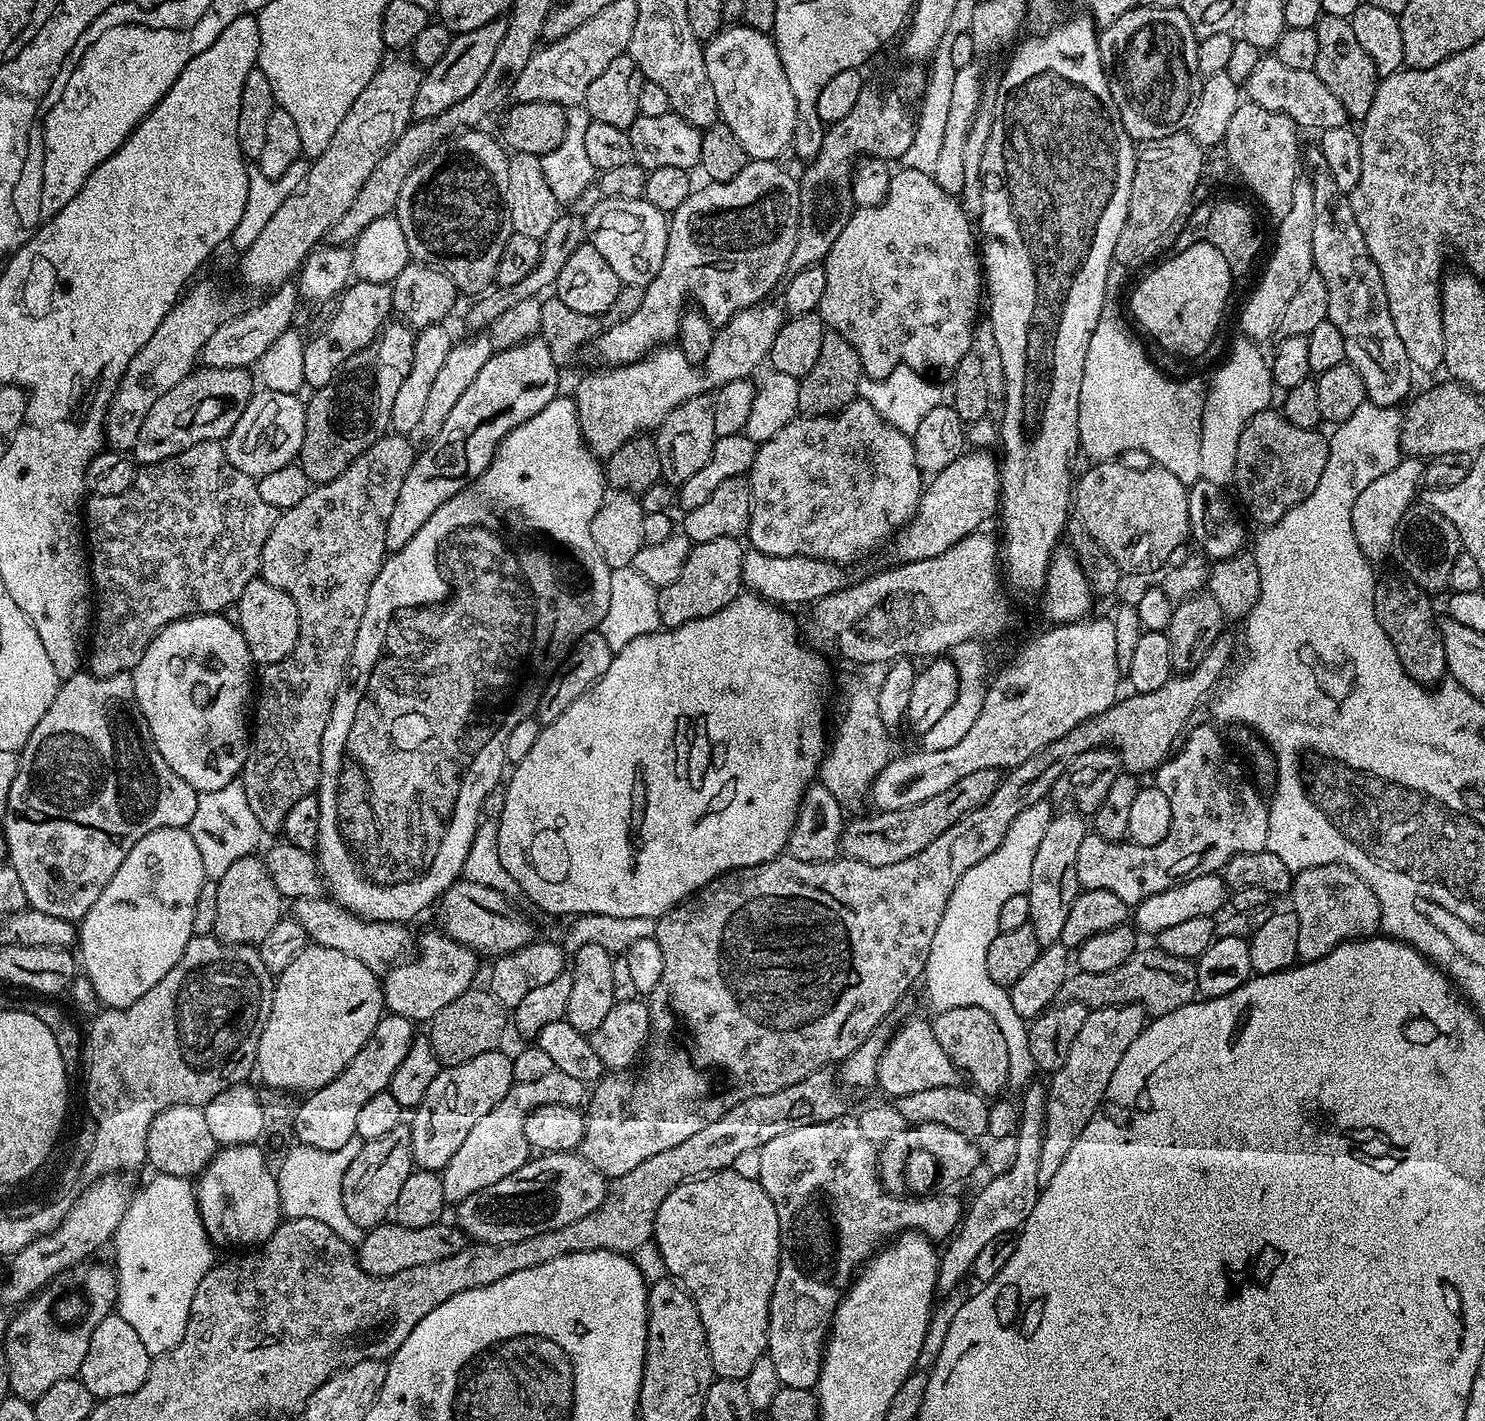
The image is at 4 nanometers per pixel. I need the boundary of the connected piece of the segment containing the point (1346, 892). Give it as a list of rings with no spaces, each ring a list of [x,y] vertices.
[[[1345,864],[1314,866],[1295,873],[1290,899],[1291,911],[1298,918],[1297,961],[1317,960],[1339,944],[1363,940],[1381,931],[1380,903],[1374,890]]]

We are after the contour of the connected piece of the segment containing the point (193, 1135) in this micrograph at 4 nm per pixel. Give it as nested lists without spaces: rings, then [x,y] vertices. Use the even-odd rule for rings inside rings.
[[[175,1104],[159,1112],[154,1122],[150,1122],[150,1130],[146,1134],[146,1154],[148,1164],[156,1167],[155,1171],[159,1174],[199,1177],[216,1157],[217,1151],[218,1145],[214,1134],[210,1134],[203,1108]]]

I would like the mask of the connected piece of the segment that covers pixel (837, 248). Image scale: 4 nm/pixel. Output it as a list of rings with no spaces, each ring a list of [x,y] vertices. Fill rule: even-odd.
[[[901,167],[899,170],[893,171],[890,190],[884,201],[873,208],[857,207],[852,213],[850,222],[846,222],[846,226],[842,226],[842,234],[838,234],[838,238],[834,238],[834,246],[830,246],[830,254],[822,265],[826,274],[826,291],[822,293],[818,315],[824,319],[825,325],[831,331],[842,334],[842,338],[846,338],[846,342],[850,342],[850,346],[854,346],[860,359],[860,371],[867,379],[886,378],[886,374],[890,374],[890,370],[894,370],[900,364],[932,378],[940,378],[936,376],[951,378],[958,370],[958,362],[962,362],[962,358],[967,352],[973,351],[974,337],[978,327],[976,315],[979,312],[981,315],[982,312],[982,256],[978,251],[978,236],[974,231],[973,221],[972,224],[968,221],[968,216],[964,213],[960,202],[957,197],[946,194],[946,190],[942,190],[942,186],[938,186],[935,175]]]

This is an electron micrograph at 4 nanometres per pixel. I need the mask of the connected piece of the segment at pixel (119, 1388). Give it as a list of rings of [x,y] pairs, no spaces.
[[[109,1314],[97,1319],[90,1334],[90,1346],[86,1346],[86,1358],[82,1358],[78,1379],[97,1401],[118,1398],[118,1394],[134,1394],[138,1386],[146,1382],[152,1362],[153,1357],[138,1338],[134,1326],[130,1326],[130,1322],[126,1322],[119,1314]]]

